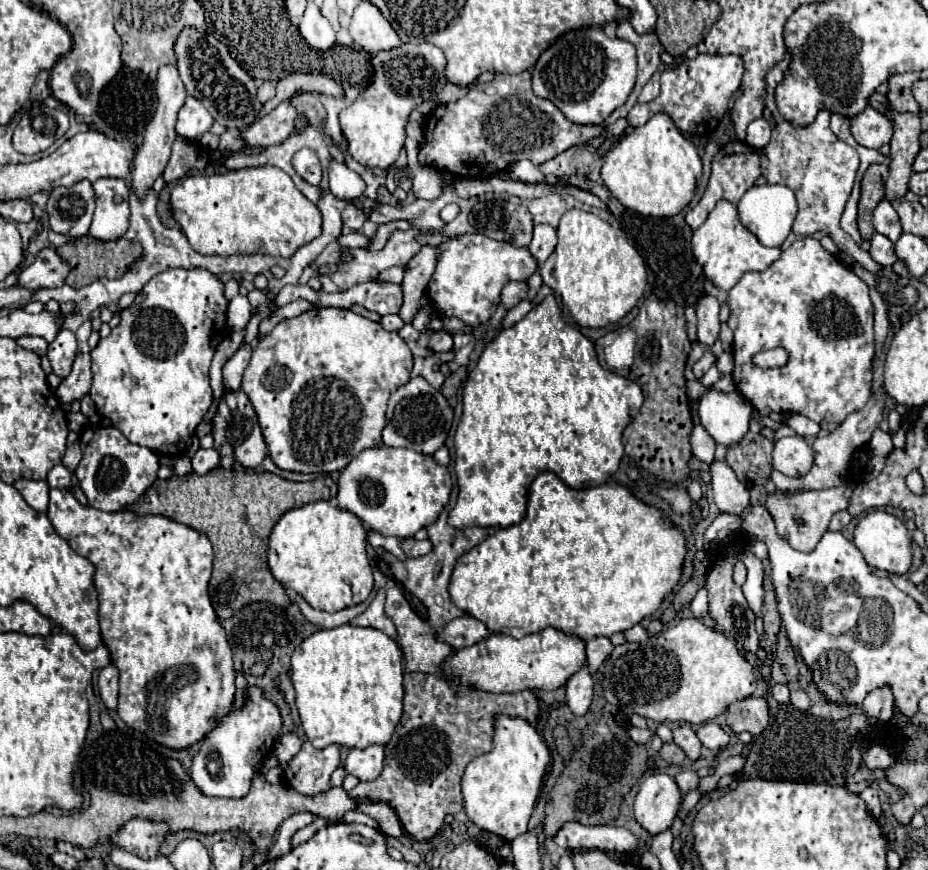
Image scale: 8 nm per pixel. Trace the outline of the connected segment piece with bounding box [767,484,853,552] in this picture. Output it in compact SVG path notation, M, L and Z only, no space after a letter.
M841 484L835 488L825 488L825 490L807 490L807 492L799 492L793 496L775 492L767 500L767 510L771 512L771 516L775 520L777 534L781 538L785 538L793 550L811 552L817 546L817 542L823 538L823 534L827 532L831 516L835 512L847 508L851 492L853 492L851 484Z

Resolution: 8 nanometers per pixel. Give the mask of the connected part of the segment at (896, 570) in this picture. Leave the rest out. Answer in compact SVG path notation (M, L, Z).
M869 512L865 518L859 520L855 528L855 546L861 550L863 558L869 566L885 570L889 574L907 574L911 566L911 538L905 524L887 512Z

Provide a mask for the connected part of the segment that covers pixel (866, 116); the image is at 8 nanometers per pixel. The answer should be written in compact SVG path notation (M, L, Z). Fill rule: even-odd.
M867 106L859 116L851 118L851 128L855 140L865 148L881 148L883 144L889 144L893 134L891 120L871 106Z

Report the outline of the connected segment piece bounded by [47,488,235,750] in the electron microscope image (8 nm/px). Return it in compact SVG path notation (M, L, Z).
M53 488L49 492L51 500L49 500L49 510L47 516L53 524L53 528L57 530L59 536L63 536L69 546L77 552L77 554L85 554L85 558L89 558L89 562L95 566L95 574L93 574L93 584L95 590L99 594L99 624L101 624L101 636L105 646L111 652L111 662L119 668L119 706L117 706L117 714L123 718L123 722L143 734L147 734L151 740L181 750L187 748L191 744L197 744L199 738L203 738L209 730L211 730L211 718L229 712L231 704L233 704L233 694L235 694L235 670L233 670L233 652L227 640L227 634L223 632L223 626L217 620L217 614L211 606L209 594L207 594L207 584L211 578L211 564L213 564L213 548L211 542L207 540L207 536L203 536L201 532L179 524L167 516L161 514L147 514L147 516L139 516L135 512L101 512L93 506L83 506L75 500L75 496L69 490L59 490Z

